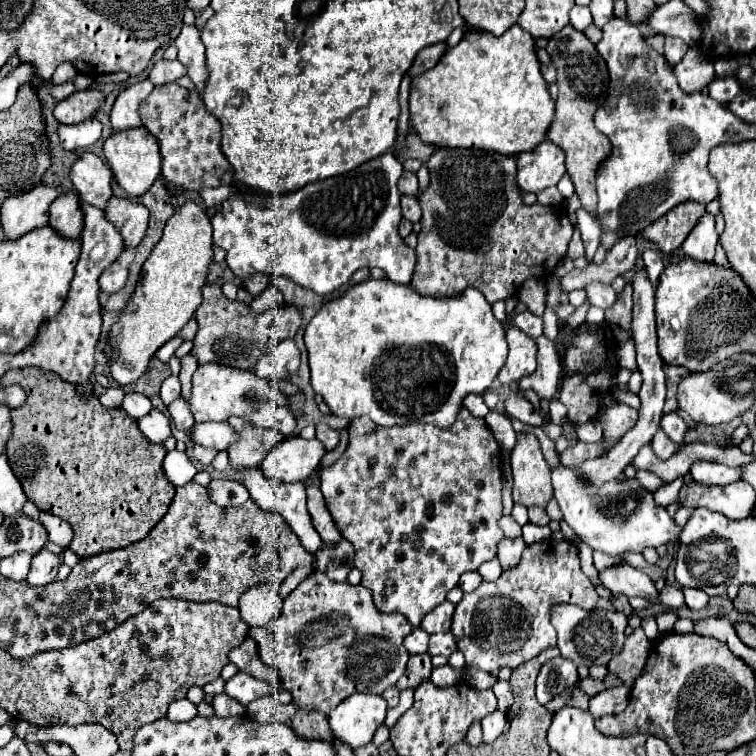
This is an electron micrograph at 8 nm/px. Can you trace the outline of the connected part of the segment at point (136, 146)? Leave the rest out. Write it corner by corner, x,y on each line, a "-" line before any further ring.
128,128
122,132
114,132
106,142
104,142
104,154
106,160
114,172
116,182
126,190
128,196
136,198
142,196
154,180
160,176
160,144
156,142
156,136
152,136
146,128

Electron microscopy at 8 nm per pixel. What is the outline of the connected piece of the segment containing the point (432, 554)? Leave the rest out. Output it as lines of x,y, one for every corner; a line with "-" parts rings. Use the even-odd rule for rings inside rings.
464,406
460,408
460,412
456,414
456,422
448,428
436,428
436,426
392,426
392,428
382,428
376,426
370,418
356,418
356,422
350,422
350,444
348,450
342,454
342,458
328,466
322,468
318,478
320,478
320,490
324,494
326,506
336,522
336,528
340,530
342,538
348,540
354,546
354,568
358,568
362,572
362,586
368,586
368,590
372,592
372,600
374,606
382,612
382,614
392,614
392,612
400,612
406,616
406,620
410,622
412,628
418,628
420,622
424,620
426,614
430,614
438,604
442,604
446,600
446,594
458,586
458,580
464,572
474,572
480,568
480,564
492,560
496,556
496,546
498,542
504,538
502,530
500,530
500,518
502,518
502,472
500,472
500,446
496,444
494,436
490,434
484,418
476,418
472,416
-
368,494
378,494
378,500
372,502
368,498

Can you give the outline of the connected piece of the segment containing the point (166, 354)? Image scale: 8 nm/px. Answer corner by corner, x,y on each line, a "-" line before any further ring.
176,336
176,338
168,340
168,342
166,342
166,344
164,344
164,346
162,346
158,352
156,352
156,356
158,356
162,362
168,362
168,358
170,358
170,356
176,352
176,348
178,348
182,342
184,342
184,340
182,340
180,336

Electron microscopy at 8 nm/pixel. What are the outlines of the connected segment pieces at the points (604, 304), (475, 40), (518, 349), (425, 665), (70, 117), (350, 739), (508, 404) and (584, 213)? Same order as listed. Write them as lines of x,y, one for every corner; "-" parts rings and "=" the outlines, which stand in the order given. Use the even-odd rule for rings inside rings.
593,282
586,287
586,294
590,298
590,304
594,304
594,306
598,306
602,310
612,308
612,304
616,302
616,292
612,290
611,285
=
512,26
510,30
506,30
502,36
494,36
494,34
488,34
488,32
484,32
484,30
468,30
466,34
464,34
464,38
460,40
460,44
458,46
454,46
454,48
448,48
448,52
440,58
440,62
432,68
432,70
428,70
428,72
424,72
424,74
420,74
420,76
416,76
416,78
412,78
412,90
410,90
410,126
414,128
414,132
420,136
420,140
424,142
424,144
432,144
432,146
436,146
436,148
468,148
468,150
488,150
488,152
500,152
500,154
504,154
504,156
518,156
520,152
528,152
528,150
534,150
540,142
544,142
546,140
546,132
548,132
548,126
552,124
552,120
554,120
554,100
550,98
550,94
548,94
548,84
544,82
544,78
542,78
542,74
540,74
540,64
538,64
538,58
536,58
536,50
534,50
534,38
528,34
528,32
524,32
524,30
520,30
520,26
=
514,326
506,330
506,340
508,340
508,358
496,378
500,384
508,386
536,370
538,346
532,338
528,338
528,334
524,334
522,330
516,330
=
428,654
410,656
406,674
400,678
400,682
396,684
396,688
398,688
398,690
404,690
404,688
416,688
418,682
428,680
430,670
432,670
432,664
430,664
430,656
428,656
=
78,90
70,94
66,100
58,102
54,108
54,116
62,124
80,124
92,118
104,104
104,94
100,90
=
352,694
348,698
344,698
344,702
340,702
330,714
328,714
328,728
332,730
332,734
342,740
344,744
348,744
350,748
360,748
366,746
376,728
382,726
384,718
386,718
386,702
380,696
370,696
370,694
=
512,392
506,402
504,402
504,410
506,414
510,414
512,418
518,418
522,424
530,424
534,428
544,428
546,420
538,414
538,410
526,400
522,398
518,392
=
576,210
576,222
574,226
580,230
580,236
582,236
582,242
584,242
584,248
586,248
586,258
592,260
598,244
600,244
600,226
596,222
596,218
590,216
588,210

